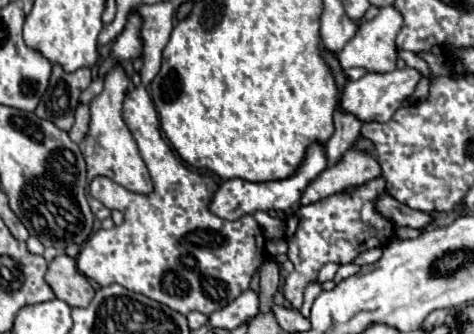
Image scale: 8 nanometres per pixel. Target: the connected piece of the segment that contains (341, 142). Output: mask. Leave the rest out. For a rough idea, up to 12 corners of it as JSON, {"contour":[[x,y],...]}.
{"contour":[[334,113],[334,133],[326,143],[328,163],[354,147],[360,121],[354,115]]}

